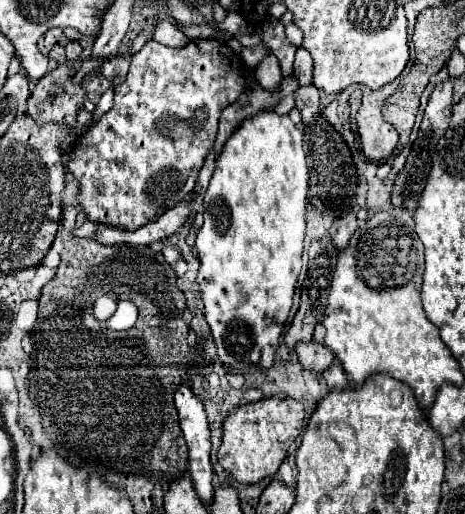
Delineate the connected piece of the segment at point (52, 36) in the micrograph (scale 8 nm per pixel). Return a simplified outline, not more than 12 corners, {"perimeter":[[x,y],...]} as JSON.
{"perimeter":[[60,29],[50,31],[38,41],[38,49],[48,55],[62,39]]}

